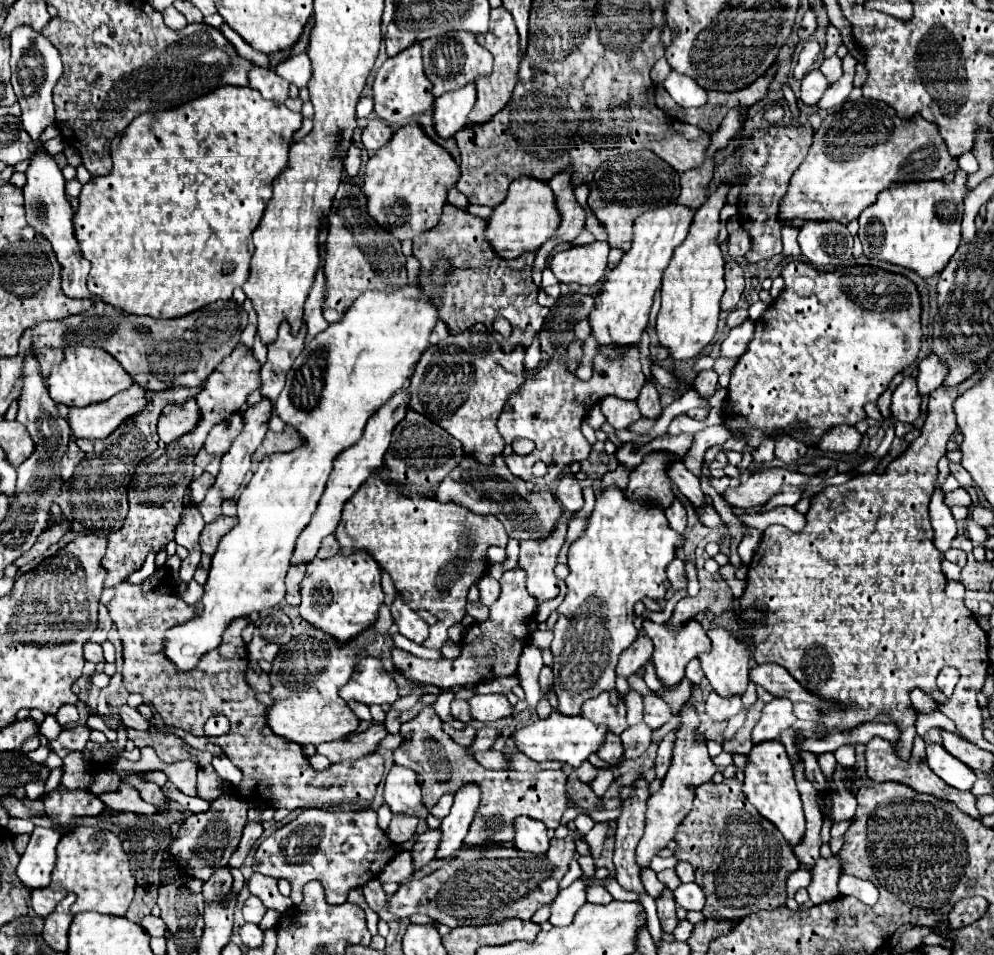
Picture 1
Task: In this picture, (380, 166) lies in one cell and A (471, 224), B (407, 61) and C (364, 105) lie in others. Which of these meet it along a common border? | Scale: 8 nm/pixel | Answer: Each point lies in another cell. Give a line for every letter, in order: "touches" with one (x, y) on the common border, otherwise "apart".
A: touches (432, 227)
B: touches (403, 125)
C: apart

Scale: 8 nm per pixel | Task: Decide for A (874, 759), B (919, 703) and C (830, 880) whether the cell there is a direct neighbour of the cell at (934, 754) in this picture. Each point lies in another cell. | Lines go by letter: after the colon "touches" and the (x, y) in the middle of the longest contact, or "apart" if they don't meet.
A: touches (943, 780)
B: apart
C: apart

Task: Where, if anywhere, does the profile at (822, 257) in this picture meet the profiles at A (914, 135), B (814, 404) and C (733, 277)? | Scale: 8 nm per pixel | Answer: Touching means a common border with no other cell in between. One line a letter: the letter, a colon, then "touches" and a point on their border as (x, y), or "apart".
A: touches (823, 220)
B: touches (817, 268)
C: apart

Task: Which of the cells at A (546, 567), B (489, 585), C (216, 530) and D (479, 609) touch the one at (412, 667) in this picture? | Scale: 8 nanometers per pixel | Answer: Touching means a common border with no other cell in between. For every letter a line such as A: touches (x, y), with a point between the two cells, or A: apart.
A: touches (526, 587)
B: touches (499, 594)
C: apart
D: touches (487, 618)

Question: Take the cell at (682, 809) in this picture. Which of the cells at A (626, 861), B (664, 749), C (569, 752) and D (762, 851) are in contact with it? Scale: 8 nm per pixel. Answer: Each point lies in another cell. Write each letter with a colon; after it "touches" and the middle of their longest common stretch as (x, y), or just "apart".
A: touches (642, 833)
B: touches (671, 756)
C: apart
D: touches (691, 808)

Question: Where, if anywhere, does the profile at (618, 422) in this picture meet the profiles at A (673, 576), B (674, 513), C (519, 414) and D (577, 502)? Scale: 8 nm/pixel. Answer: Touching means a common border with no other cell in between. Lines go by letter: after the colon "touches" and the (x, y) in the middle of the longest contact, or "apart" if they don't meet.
A: apart
B: apart
C: touches (617, 397)
D: apart

